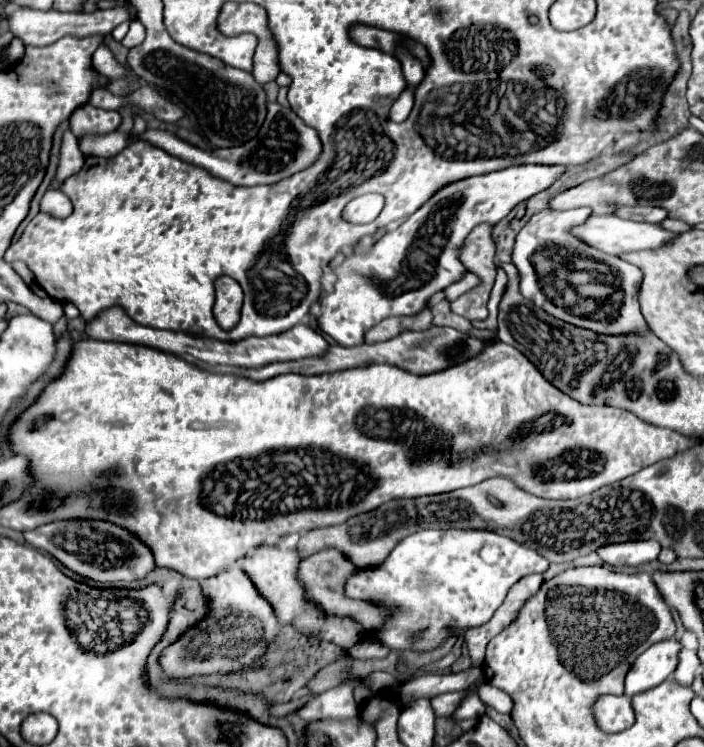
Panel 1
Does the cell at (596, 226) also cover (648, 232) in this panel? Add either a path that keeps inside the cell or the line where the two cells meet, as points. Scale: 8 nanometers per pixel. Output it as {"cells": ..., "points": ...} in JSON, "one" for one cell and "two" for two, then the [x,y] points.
{"cells":"one","points":[[621,231]]}

